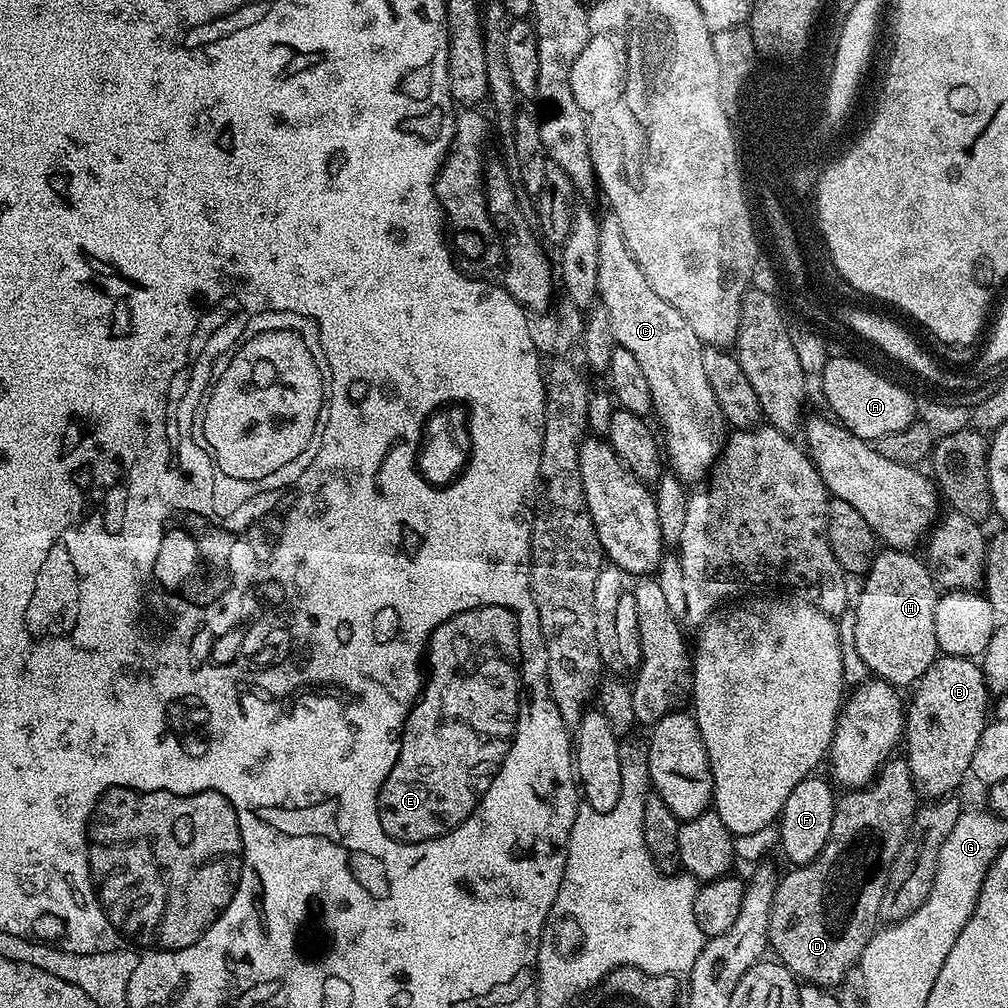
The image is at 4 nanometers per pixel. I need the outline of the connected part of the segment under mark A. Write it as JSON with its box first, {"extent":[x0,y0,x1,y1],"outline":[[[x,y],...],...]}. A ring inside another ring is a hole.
{"extent":[818,354,918,442],"outline":[[[833,354],[818,373],[820,388],[824,391],[827,411],[855,436],[875,442],[894,430],[906,430],[917,419],[918,404],[900,384],[887,380],[880,372],[875,372],[868,364],[855,360],[852,356]]]}

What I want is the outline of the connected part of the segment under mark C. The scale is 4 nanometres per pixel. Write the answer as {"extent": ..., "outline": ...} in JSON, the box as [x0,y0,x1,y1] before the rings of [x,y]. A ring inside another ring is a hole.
{"extent":[599,214,726,485],"outline":[[[605,214],[599,217],[599,221],[599,303],[606,314],[610,314],[610,330],[614,330],[617,345],[630,350],[644,372],[652,395],[652,411],[655,419],[660,419],[664,426],[662,448],[667,463],[668,460],[672,463],[669,464],[671,471],[685,485],[695,485],[705,479],[726,439],[726,421],[702,367],[705,345],[700,343],[698,334],[690,330],[690,322],[686,322],[686,318],[682,318],[666,298],[658,298],[658,294],[650,290],[646,274],[642,274],[626,246],[618,218]]]}

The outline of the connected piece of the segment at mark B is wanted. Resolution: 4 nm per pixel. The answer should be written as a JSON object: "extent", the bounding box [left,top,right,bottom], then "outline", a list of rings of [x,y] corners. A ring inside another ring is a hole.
{"extent":[904,654,990,798],"outline":[[[940,654],[922,674],[914,691],[912,701],[906,704],[904,726],[908,769],[921,797],[944,798],[955,793],[952,791],[971,773],[974,750],[990,716],[984,669],[971,656]]]}

